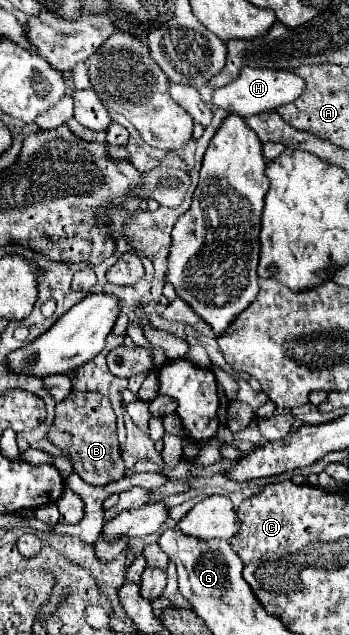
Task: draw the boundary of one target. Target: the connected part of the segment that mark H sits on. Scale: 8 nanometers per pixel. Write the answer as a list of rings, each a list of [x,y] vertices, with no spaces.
[[[247,66],[247,68],[243,68],[243,72],[239,74],[237,80],[215,90],[213,104],[227,110],[227,112],[237,112],[243,118],[249,118],[253,114],[269,112],[269,110],[275,110],[275,108],[295,100],[303,90],[305,90],[305,80],[301,76],[297,76],[295,72]]]

